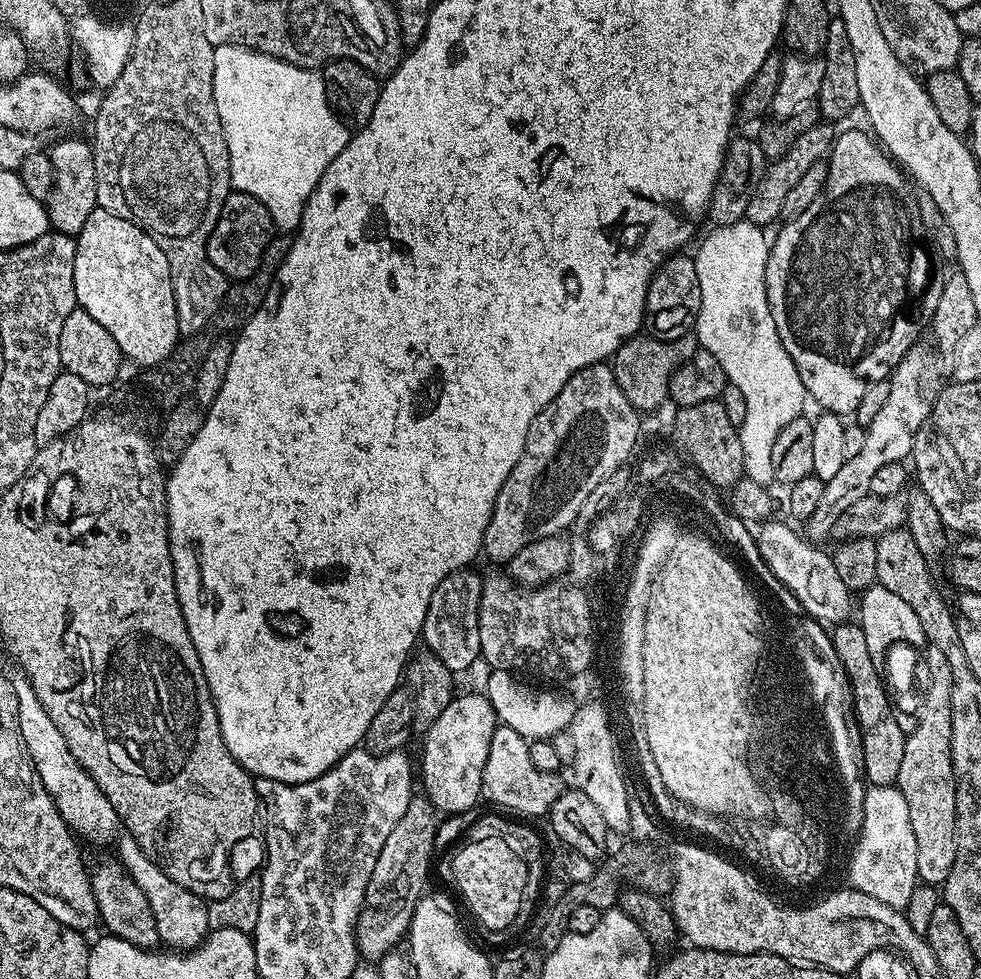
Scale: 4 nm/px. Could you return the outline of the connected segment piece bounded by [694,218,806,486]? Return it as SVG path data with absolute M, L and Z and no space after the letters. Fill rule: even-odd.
M743 218L734 225L716 226L711 230L713 232L701 242L700 249L694 255L696 287L700 289L700 308L696 312L694 335L697 345L717 359L718 366L727 376L727 383L742 390L744 418L738 425L738 431L744 455L744 476L768 486L773 483L774 438L778 438L786 422L794 422L794 418L805 411L806 393L796 363L790 354L786 354L786 346L782 346L782 338L778 338L778 330L770 314L764 281L770 240L764 237L765 229Z

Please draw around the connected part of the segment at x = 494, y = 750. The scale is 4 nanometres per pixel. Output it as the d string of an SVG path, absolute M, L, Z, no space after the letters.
M497 726L490 738L489 753L481 774L480 795L484 800L497 804L497 809L509 808L524 816L547 817L550 806L559 798L562 791L559 775L556 772L543 772L536 769L526 751L526 741L514 730Z

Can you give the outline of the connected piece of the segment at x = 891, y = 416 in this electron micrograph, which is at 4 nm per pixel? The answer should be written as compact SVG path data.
M913 346L908 349L907 354L900 359L890 379L890 398L886 398L886 406L878 410L874 422L866 425L866 434L863 447L856 456L845 459L842 466L829 475L824 483L822 498L816 503L815 510L809 516L806 527L807 537L813 541L831 533L836 518L851 506L859 498L870 493L870 483L873 475L888 463L905 461L912 452L914 438L926 422L926 418L932 409L932 403L936 400L938 383L936 384L936 372L928 361L926 353L920 346Z

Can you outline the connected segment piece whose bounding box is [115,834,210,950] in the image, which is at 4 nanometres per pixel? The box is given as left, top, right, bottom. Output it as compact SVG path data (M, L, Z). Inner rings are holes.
M127 834L121 835L115 844L117 852L115 855L134 878L134 882L138 882L138 890L142 890L142 894L146 894L146 902L150 902L150 910L154 914L154 926L160 935L160 944L172 950L191 950L204 943L210 931L209 905L204 897L186 890L186 886L178 886L178 882L174 882L174 878L170 878L170 874L163 872L144 853L142 846L138 846L134 837Z

